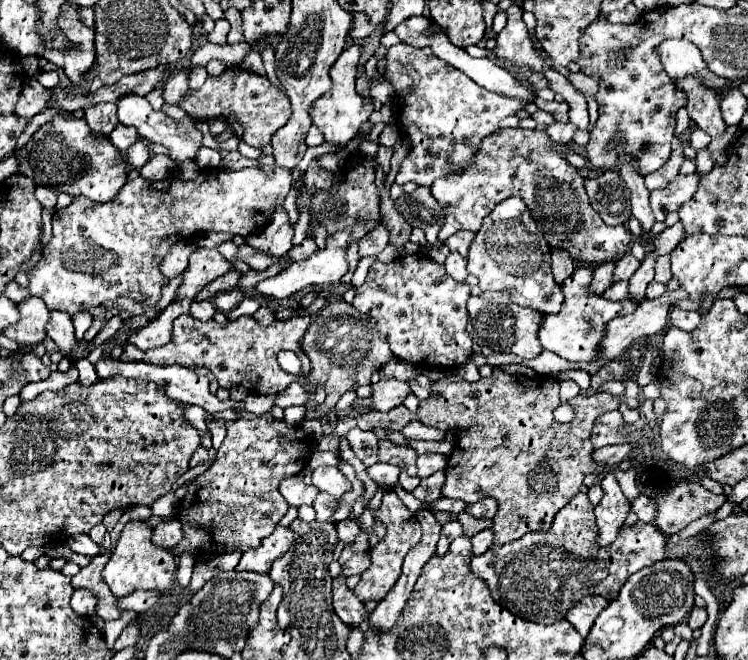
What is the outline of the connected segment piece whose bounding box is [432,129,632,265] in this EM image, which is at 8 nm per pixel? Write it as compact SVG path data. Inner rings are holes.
M504 129L482 139L472 165L462 169L460 175L452 173L432 183L432 195L446 215L438 239L444 243L452 233L462 229L476 233L482 219L494 209L494 201L504 201L514 195L526 203L550 249L568 251L574 261L590 265L616 261L628 253L632 243L628 227L606 225L600 215L592 211L584 191L584 179L564 157L552 151L552 147L560 145L552 143L545 131L537 130Z

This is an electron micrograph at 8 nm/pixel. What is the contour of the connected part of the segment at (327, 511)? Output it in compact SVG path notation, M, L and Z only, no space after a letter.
M318 493L314 499L314 509L318 521L330 521L332 513L338 509L338 499L328 493Z

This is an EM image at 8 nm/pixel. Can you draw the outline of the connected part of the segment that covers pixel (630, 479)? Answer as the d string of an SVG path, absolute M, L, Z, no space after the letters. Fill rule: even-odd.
M630 467L628 471L614 469L614 475L616 475L616 481L620 483L624 495L632 503L636 499L636 495L640 493L638 487L636 487L636 471L634 471L634 467Z

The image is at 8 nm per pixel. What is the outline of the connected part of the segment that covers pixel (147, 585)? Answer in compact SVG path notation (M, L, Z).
M128 521L120 533L114 553L102 571L102 579L108 583L114 597L128 595L136 589L154 589L166 593L176 573L176 559L170 551L160 549L152 543L152 527L146 521Z

